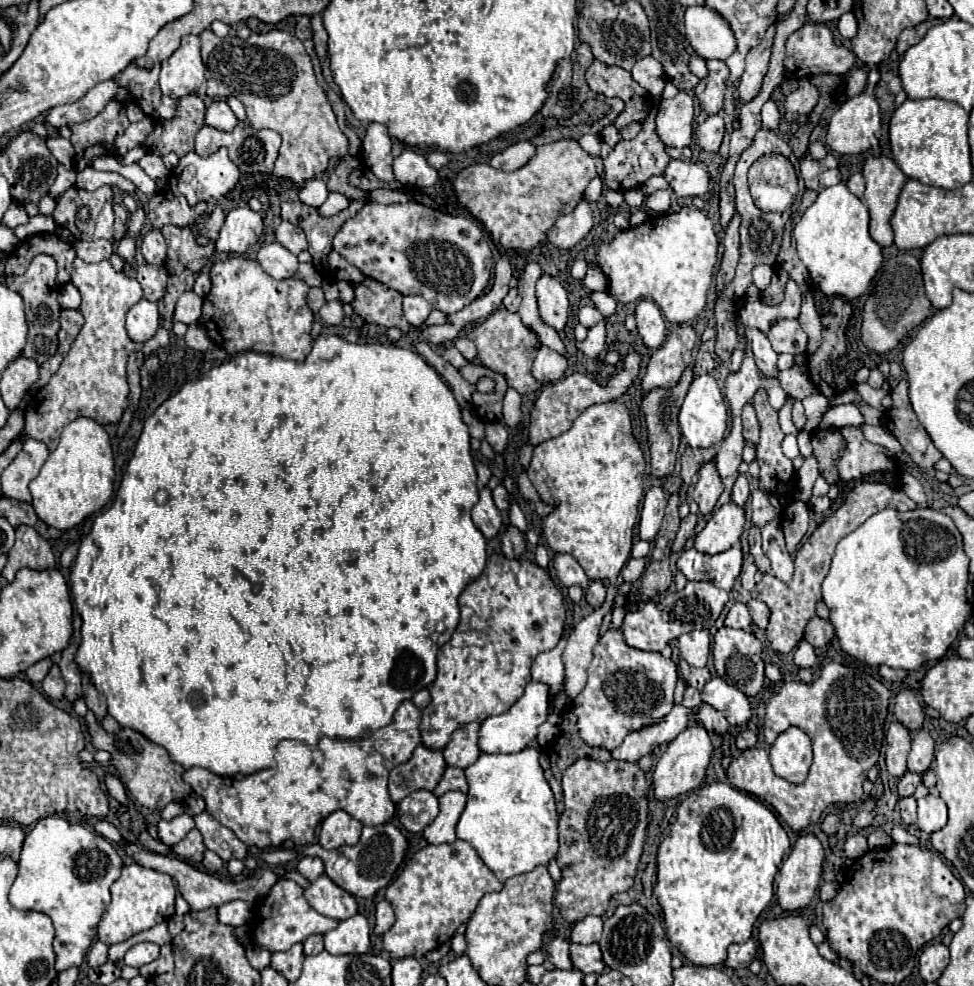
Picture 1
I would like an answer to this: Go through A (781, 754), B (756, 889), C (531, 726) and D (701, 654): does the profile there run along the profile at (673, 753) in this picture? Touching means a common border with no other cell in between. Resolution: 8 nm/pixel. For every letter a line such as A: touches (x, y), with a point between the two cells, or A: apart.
A: apart
B: touches (696, 789)
C: apart
D: apart

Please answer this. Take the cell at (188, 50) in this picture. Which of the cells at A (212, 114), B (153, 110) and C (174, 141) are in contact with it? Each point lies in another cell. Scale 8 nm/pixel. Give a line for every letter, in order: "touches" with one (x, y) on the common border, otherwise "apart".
A: apart
B: touches (168, 96)
C: touches (186, 95)

